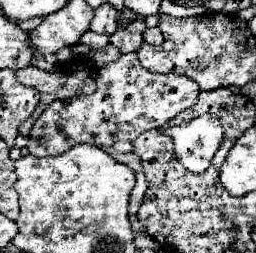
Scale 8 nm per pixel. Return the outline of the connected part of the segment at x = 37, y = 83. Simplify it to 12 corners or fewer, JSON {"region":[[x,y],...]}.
{"region":[[88,58],[60,64],[58,72],[26,66],[18,82],[40,92],[36,112],[22,122],[28,136],[54,100],[92,94],[96,66]]}

